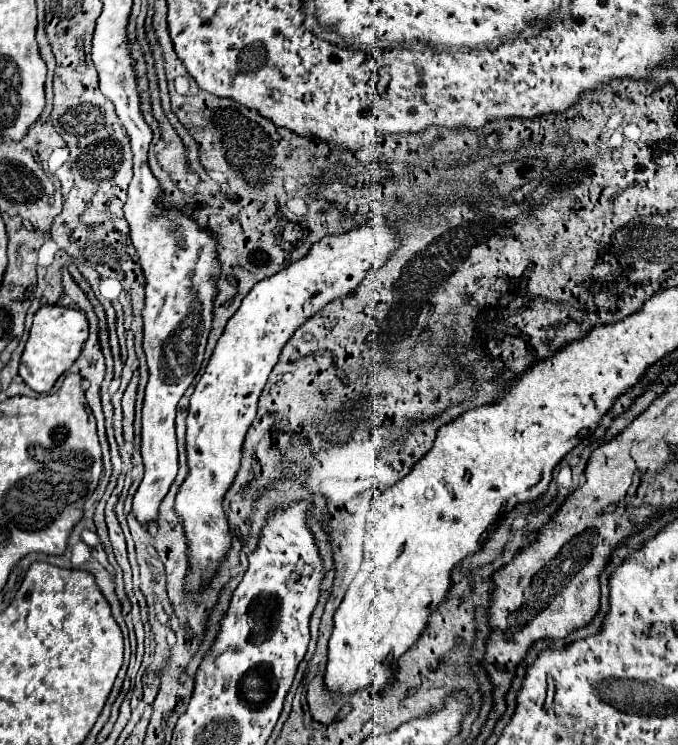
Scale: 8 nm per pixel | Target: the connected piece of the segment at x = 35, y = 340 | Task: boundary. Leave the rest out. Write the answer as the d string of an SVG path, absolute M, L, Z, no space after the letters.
M43 305L35 317L25 343L25 351L19 363L21 379L37 393L49 393L63 371L67 371L75 359L81 355L81 349L89 337L89 323L83 311L61 305Z

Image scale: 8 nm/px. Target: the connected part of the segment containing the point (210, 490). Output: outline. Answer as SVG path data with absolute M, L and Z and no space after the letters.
M375 217L369 225L355 227L343 235L329 235L313 245L307 257L259 281L243 299L237 313L227 321L205 375L191 395L187 415L189 473L175 499L175 515L181 519L187 537L189 573L183 583L187 597L209 585L231 549L223 497L239 473L245 433L255 419L259 395L283 345L305 319L315 315L329 301L353 293L365 279L367 269L381 267L399 245L397 229L393 223L387 223L385 217Z

